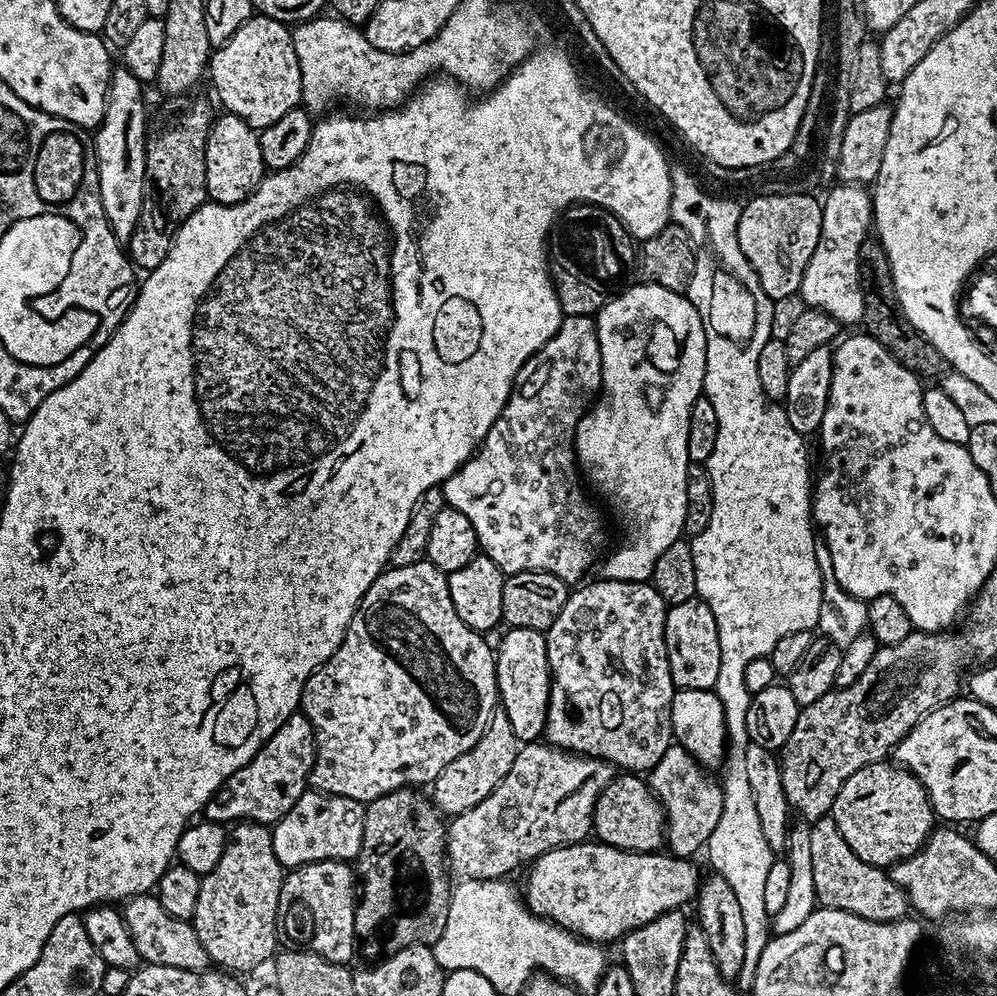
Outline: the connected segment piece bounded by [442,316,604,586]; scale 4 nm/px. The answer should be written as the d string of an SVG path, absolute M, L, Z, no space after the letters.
M564 316L561 319L559 330L554 334L554 338L550 338L550 342L543 344L536 355L530 357L518 370L516 383L512 385L512 393L508 396L506 406L502 410L502 414L498 414L494 426L490 426L490 430L479 448L442 485L445 505L454 510L462 510L462 514L466 514L466 518L470 518L470 526L474 526L479 551L490 557L500 567L501 572L508 576L513 576L519 572L549 572L558 578L562 578L565 584L572 586L583 581L587 577L584 575L591 570L592 563L596 559L596 563L601 559L602 551L600 552L600 547L604 544L604 520L600 517L599 510L588 501L587 494L580 489L582 480L578 475L578 465L576 463L576 423L584 417L590 405L597 399L600 389L600 343L596 337L595 319L591 316Z

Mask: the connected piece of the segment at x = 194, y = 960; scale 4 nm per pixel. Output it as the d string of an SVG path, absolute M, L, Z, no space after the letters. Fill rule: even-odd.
M154 894L133 896L122 908L124 921L130 930L130 938L134 938L134 946L138 950L144 964L158 966L174 966L178 970L194 970L203 972L210 961L202 942L198 942L198 934L191 923L182 918L174 918L162 910L162 902Z

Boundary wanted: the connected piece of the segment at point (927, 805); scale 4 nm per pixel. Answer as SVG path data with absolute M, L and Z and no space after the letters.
M892 762L868 764L850 774L842 790L838 790L838 798L834 798L830 815L850 850L862 862L885 870L923 848L938 820L924 783L907 768Z

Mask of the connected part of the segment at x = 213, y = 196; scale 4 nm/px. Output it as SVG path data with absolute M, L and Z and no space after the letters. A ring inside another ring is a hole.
M220 114L212 121L206 146L206 186L208 200L217 204L242 202L264 179L266 169L260 137L257 129L249 126L242 118L231 114Z

